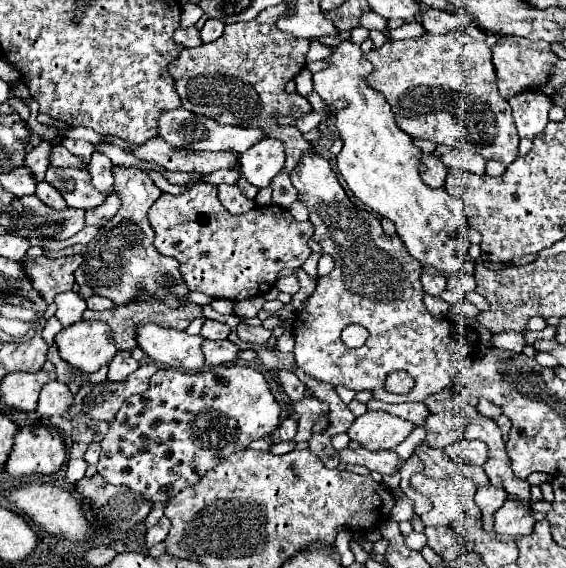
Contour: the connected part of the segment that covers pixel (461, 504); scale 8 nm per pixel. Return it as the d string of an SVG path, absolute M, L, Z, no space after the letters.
M418 472L410 478L410 486L434 504L430 512L420 516L424 526L450 526L460 514L480 518L480 508L474 502L476 484L470 478L456 476L434 480Z

